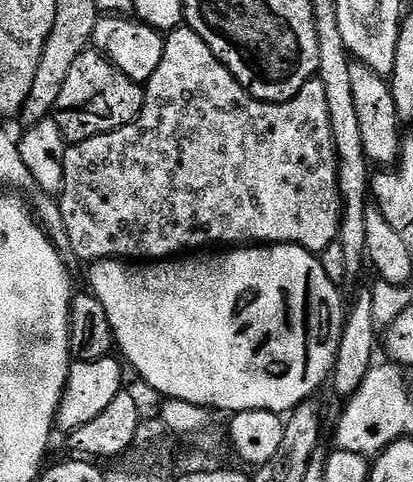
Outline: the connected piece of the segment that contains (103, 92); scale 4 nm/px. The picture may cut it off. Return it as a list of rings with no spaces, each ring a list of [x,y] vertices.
[[[90,47],[74,59],[66,84],[62,86],[62,95],[58,95],[58,103],[54,110],[54,120],[62,131],[65,142],[75,143],[121,129],[135,121],[144,106],[145,86],[139,81],[132,81],[110,59]]]

